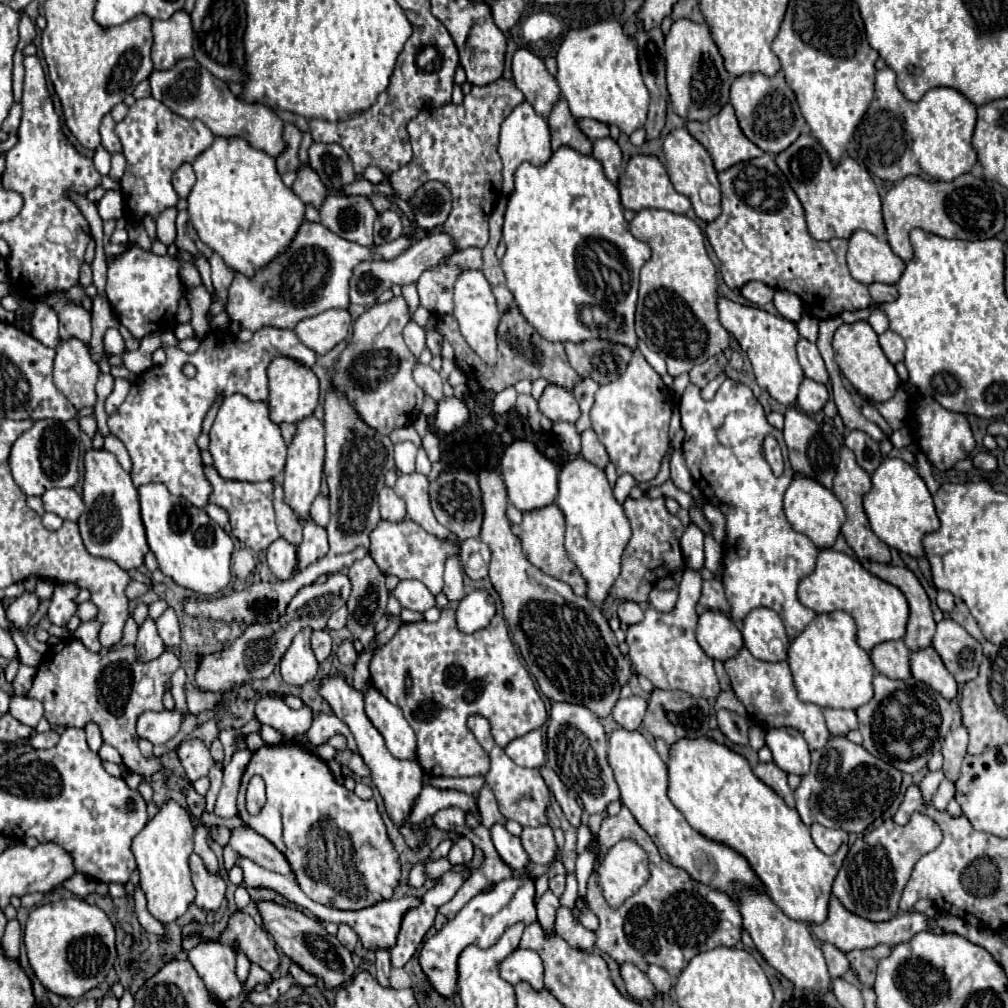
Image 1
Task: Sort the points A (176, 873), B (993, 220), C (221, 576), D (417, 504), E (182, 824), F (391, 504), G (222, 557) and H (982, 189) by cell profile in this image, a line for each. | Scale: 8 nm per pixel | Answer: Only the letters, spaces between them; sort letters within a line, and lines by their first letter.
A E
B H
C G
D
F

